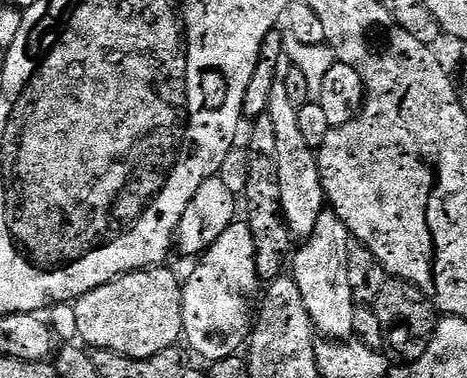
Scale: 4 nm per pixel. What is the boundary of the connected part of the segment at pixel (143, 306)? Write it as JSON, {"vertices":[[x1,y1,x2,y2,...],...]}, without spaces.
{"vertices":[[168,266,146,268,142,272,127,272,125,276,106,282,74,301,73,308,76,309,73,310,72,316,76,319,76,332,85,340,83,343,92,350,116,352,132,360,145,360,154,354,162,354,162,350,177,347,184,335,181,289,181,281,176,281,175,274]]}

